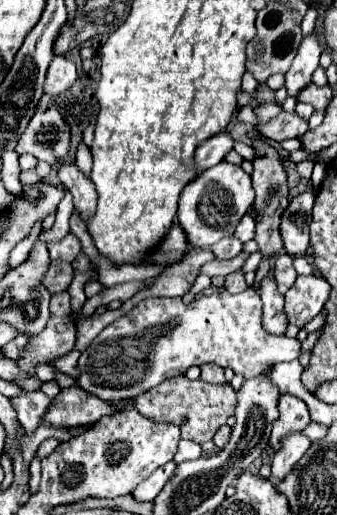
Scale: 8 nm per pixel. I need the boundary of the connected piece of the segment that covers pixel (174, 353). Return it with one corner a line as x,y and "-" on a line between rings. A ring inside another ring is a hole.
253,288
241,294
223,292
213,296
201,296
189,304
185,304
181,298
145,298
139,304
135,304
133,310
129,310
125,316
109,324
81,354
79,386
89,394
107,402
133,400
139,394
155,388
163,380
185,374
187,368
191,366
203,366
211,362
221,368
231,368
235,374
241,374
243,378
255,378
267,366
295,360
299,358
299,354
301,354
299,340
285,336
271,336
261,328
261,298

